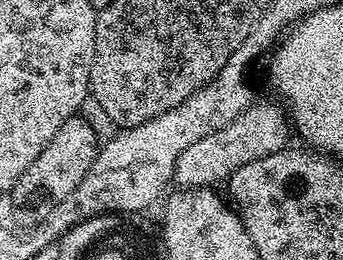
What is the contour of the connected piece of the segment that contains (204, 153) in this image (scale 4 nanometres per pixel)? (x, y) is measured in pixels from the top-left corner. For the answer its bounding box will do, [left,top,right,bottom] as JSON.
[172,101,290,190]

